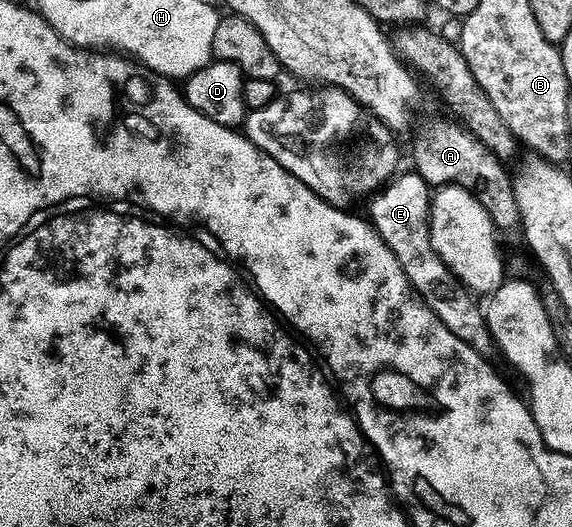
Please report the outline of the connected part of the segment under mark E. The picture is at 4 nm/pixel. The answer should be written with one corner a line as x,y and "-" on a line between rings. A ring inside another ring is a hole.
417,173
399,174
385,184
377,193
371,194
368,222
378,231
383,241
396,253
396,261
410,278
411,288
444,321
444,325
456,337
483,353
492,347
490,331
486,327
486,316
481,306
474,304
475,296
458,282
432,247
429,237
430,200
432,187

